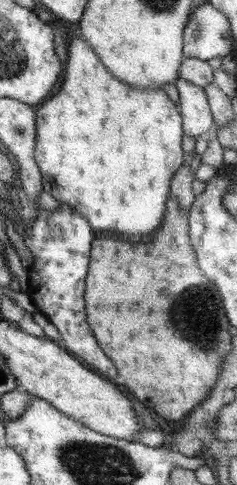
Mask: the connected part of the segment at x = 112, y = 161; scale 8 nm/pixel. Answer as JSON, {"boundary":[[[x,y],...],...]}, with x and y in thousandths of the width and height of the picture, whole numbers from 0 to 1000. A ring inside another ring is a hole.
{"boundary":[[[342,70],[283,103],[262,177],[207,208],[156,219],[156,318],[177,388],[236,412],[354,443],[414,482],[515,482],[540,499],[633,499],[696,454],[717,371],[776,338],[768,243],[743,214],[671,181],[578,181],[515,169],[414,124],[409,107]]]}

